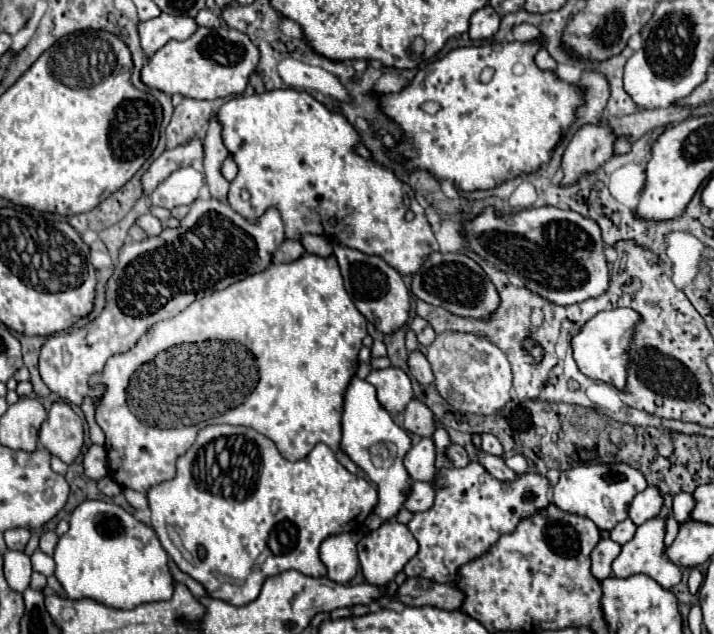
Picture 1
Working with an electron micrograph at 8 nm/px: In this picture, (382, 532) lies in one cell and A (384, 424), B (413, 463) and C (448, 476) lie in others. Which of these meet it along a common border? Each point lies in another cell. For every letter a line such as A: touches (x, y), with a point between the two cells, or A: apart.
A: touches (380, 524)
B: apart
C: touches (416, 543)

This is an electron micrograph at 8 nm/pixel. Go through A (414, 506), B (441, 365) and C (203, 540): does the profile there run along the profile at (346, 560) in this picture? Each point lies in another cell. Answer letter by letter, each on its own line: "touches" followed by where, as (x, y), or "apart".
A: apart
B: apart
C: touches (320, 546)

